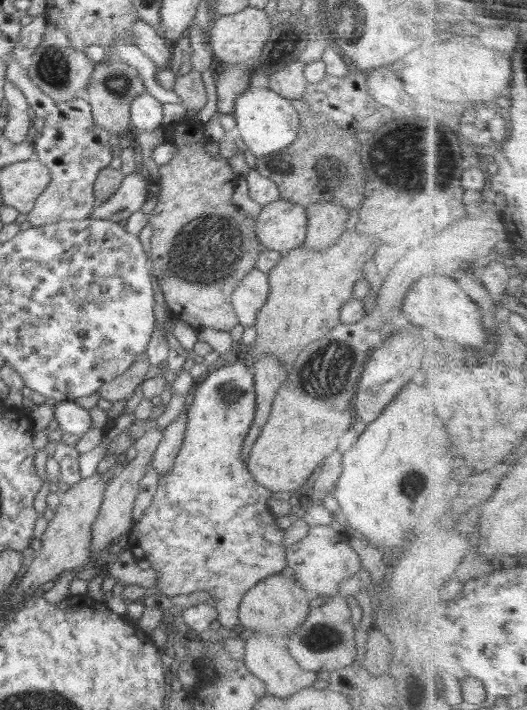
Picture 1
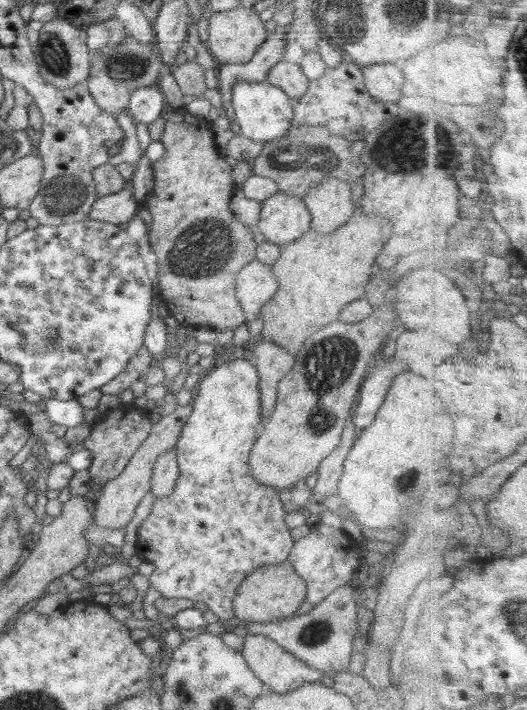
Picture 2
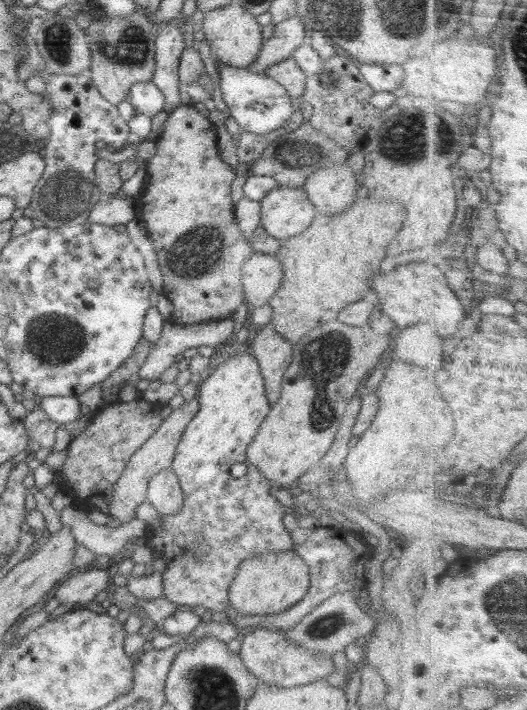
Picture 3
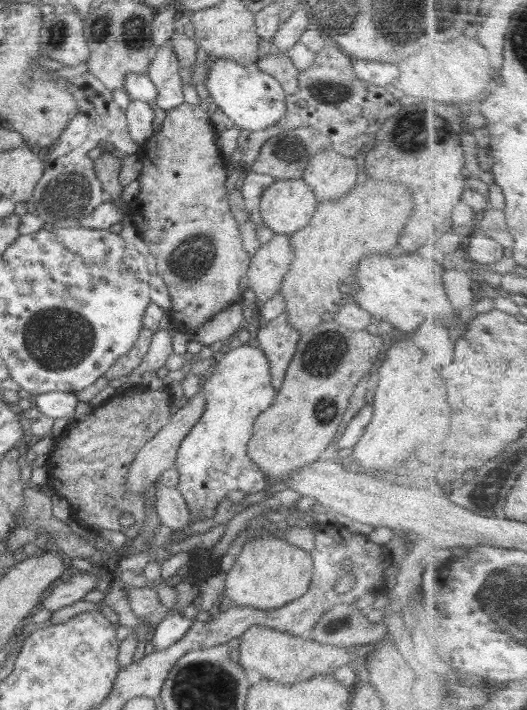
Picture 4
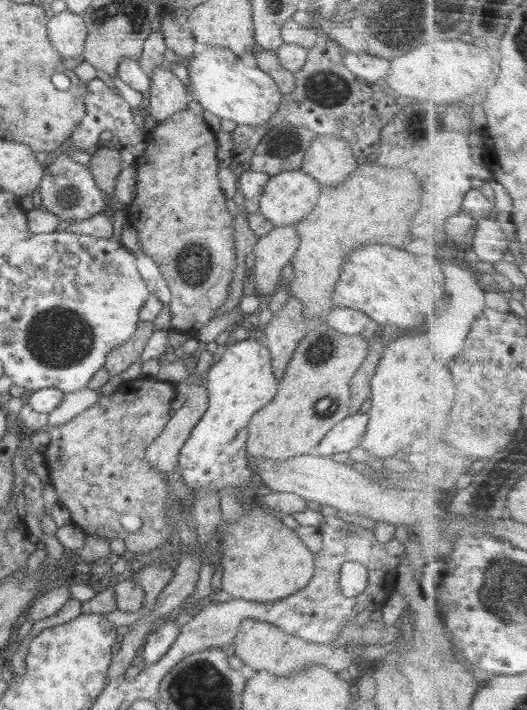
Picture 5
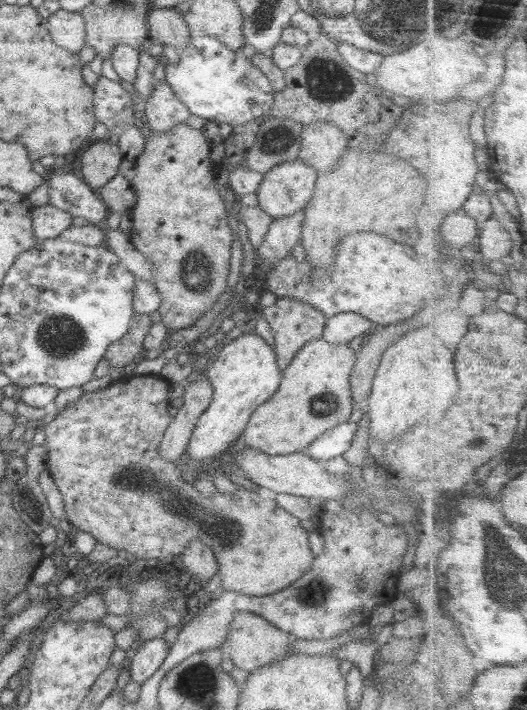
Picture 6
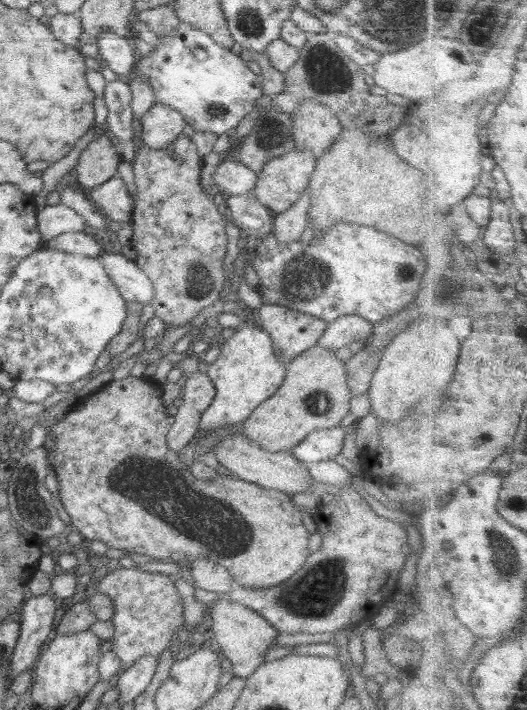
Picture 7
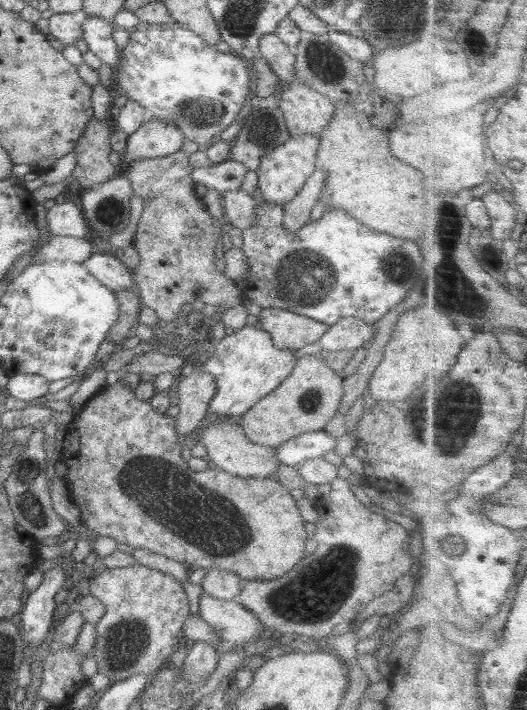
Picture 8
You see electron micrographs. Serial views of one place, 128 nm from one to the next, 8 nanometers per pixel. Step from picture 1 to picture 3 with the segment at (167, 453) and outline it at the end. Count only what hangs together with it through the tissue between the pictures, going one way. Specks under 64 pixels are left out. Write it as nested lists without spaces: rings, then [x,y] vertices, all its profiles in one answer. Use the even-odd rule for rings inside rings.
[[[165,468],[152,476],[147,485],[147,501],[159,514],[178,514],[183,503],[183,492],[178,477],[171,468]]]

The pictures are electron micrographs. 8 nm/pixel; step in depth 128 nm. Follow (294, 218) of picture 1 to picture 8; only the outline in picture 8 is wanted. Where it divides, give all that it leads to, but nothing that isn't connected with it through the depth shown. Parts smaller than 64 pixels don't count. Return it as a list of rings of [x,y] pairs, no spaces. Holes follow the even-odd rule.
[[[300,135],[292,137],[282,143],[279,147],[271,150],[260,159],[257,168],[258,183],[262,200],[271,203],[290,202],[298,191],[304,186],[308,177],[314,172],[316,166],[316,152],[318,152],[318,137],[314,135]]]

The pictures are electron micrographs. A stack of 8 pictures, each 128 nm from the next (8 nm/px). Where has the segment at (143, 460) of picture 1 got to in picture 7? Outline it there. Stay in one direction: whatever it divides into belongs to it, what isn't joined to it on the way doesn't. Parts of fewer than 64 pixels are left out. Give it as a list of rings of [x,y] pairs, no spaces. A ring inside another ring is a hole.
[[[203,370],[188,375],[182,394],[172,411],[175,421],[166,435],[170,450],[184,448],[200,429],[201,416],[215,396],[215,387]]]

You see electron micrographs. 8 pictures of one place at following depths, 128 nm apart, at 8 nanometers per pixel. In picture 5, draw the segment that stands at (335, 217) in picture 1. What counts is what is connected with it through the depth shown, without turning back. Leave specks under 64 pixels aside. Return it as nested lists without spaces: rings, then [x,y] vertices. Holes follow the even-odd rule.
[[[318,135],[304,153],[301,170],[322,186],[336,186],[344,182],[352,170],[356,170],[358,162],[360,161],[353,155],[350,145],[345,140],[330,135]]]

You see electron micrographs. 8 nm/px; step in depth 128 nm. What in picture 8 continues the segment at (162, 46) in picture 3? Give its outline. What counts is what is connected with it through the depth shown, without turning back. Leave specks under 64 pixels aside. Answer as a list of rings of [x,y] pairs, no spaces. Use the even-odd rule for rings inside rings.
[[[148,118],[127,138],[126,149],[121,154],[122,169],[141,158],[158,158],[174,154],[182,148],[185,136],[173,123]]]

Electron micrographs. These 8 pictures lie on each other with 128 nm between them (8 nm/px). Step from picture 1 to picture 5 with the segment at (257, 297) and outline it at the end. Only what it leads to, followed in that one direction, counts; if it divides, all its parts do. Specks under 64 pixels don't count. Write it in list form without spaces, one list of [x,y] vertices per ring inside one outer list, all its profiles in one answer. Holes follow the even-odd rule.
[[[294,225],[274,227],[261,236],[254,246],[254,288],[266,300],[281,283],[282,269],[294,259],[300,239]]]

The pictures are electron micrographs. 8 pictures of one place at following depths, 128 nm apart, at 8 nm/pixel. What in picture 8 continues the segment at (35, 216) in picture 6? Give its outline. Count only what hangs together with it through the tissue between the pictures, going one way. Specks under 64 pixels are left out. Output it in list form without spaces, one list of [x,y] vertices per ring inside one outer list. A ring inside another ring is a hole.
[[[64,201],[56,204],[47,213],[47,228],[53,235],[68,235],[78,238],[94,235],[92,228],[87,226],[83,211],[72,202]]]

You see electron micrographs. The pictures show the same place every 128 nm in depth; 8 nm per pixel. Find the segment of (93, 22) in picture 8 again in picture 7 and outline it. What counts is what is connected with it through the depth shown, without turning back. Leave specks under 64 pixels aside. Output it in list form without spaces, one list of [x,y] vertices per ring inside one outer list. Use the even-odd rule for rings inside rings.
[[[106,31],[97,36],[95,44],[110,70],[125,76],[134,75],[136,56],[134,56],[135,47],[131,40]]]

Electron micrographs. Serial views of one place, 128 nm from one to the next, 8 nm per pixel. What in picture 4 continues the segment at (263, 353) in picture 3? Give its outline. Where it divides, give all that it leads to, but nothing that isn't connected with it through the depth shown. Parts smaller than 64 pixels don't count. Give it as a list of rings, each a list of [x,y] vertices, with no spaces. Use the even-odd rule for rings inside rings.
[[[283,313],[270,320],[266,328],[258,330],[259,348],[265,354],[272,374],[272,386],[278,390],[282,386],[288,362],[295,355],[299,334],[288,324],[288,314]]]

